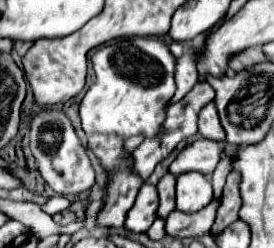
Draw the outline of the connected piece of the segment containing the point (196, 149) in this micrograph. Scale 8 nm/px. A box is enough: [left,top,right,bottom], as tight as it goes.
[168,139,226,177]

